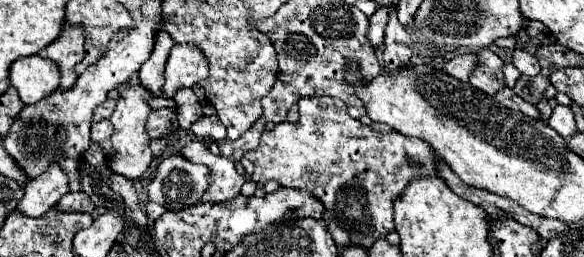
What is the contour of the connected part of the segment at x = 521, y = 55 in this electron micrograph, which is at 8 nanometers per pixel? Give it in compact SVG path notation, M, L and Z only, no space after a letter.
M514 49L514 57L512 57L512 65L522 73L522 75L538 75L540 73L540 65L536 61L534 55L526 53L526 51L518 51Z

